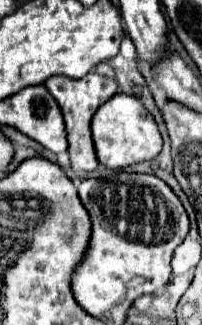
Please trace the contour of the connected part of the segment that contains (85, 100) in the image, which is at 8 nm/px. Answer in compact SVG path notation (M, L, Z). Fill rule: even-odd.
M90 71L86 77L82 79L70 79L70 77L50 77L46 83L48 91L52 93L52 97L58 101L62 113L64 113L64 123L66 123L66 131L68 131L68 153L70 153L70 161L72 161L72 169L76 175L84 175L94 171L100 163L96 159L96 147L92 143L92 115L98 111L100 105L104 105L108 99L112 99L118 91L118 85L114 79L110 77L102 77L94 71Z

